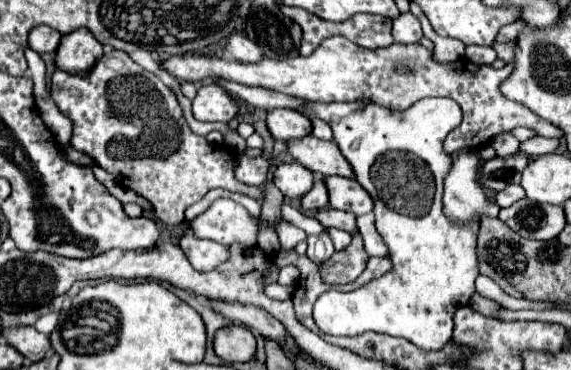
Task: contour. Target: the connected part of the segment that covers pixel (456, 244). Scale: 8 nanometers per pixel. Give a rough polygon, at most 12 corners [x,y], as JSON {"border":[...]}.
{"border":[[452,99],[312,103],[392,271],[314,305],[328,335],[438,351],[478,277],[442,213]]}

